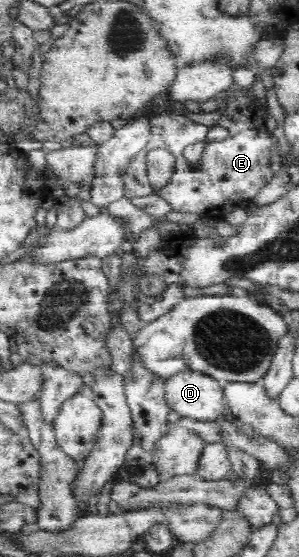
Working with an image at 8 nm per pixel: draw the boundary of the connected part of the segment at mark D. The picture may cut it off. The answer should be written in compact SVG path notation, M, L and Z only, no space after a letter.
M200 371L181 372L166 378L165 397L180 417L217 421L225 409L224 388L213 376Z

